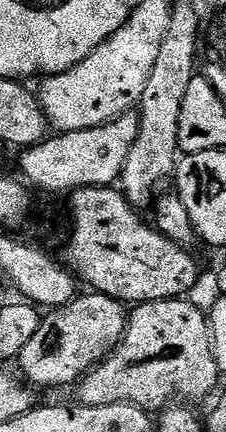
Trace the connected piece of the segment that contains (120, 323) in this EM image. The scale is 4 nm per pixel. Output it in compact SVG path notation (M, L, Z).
M89 291L87 295L77 295L76 299L61 308L51 309L41 319L34 338L30 338L26 350L18 357L19 375L29 385L37 389L75 385L119 347L128 327L125 305L101 292Z

